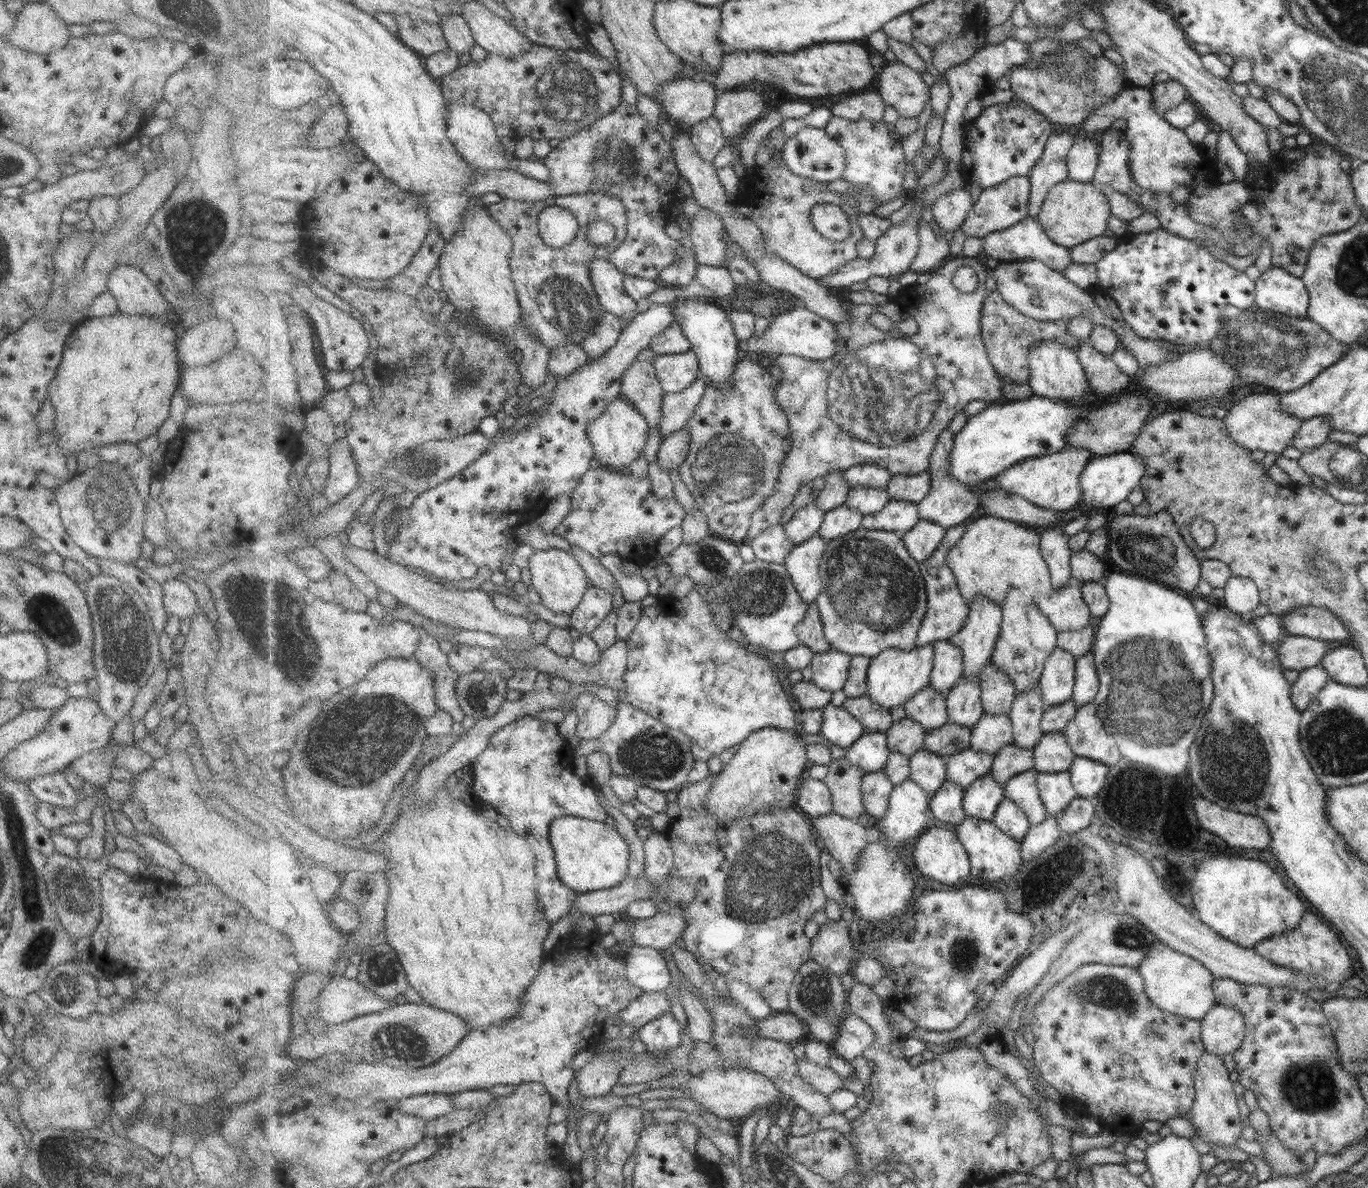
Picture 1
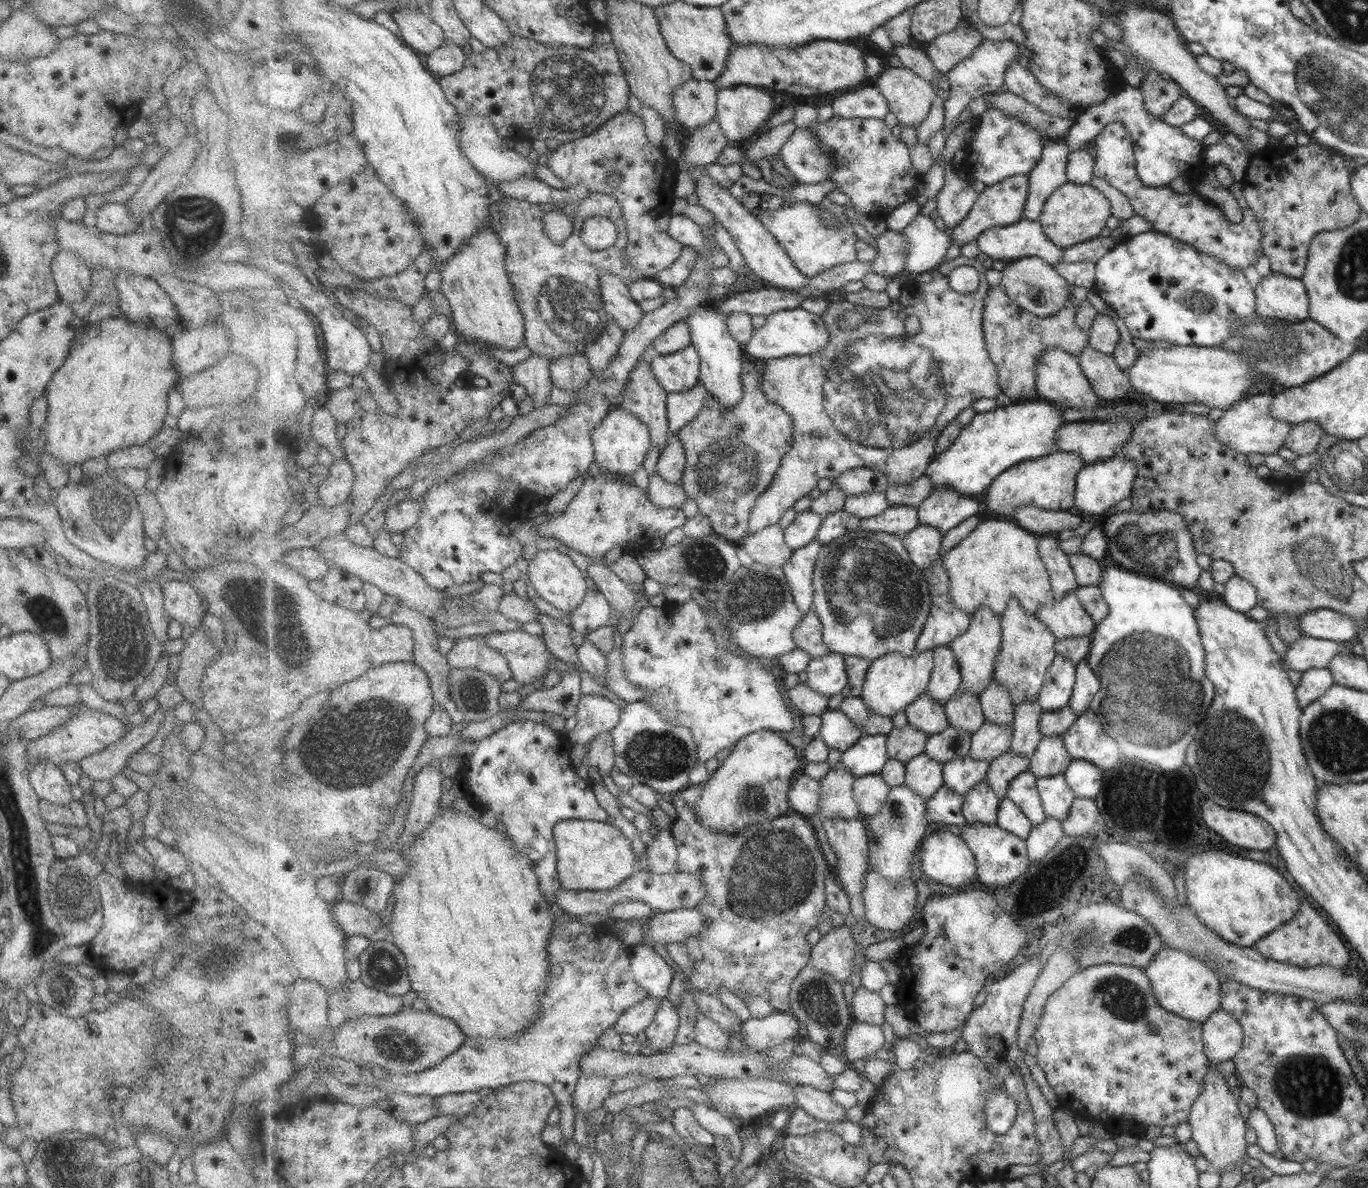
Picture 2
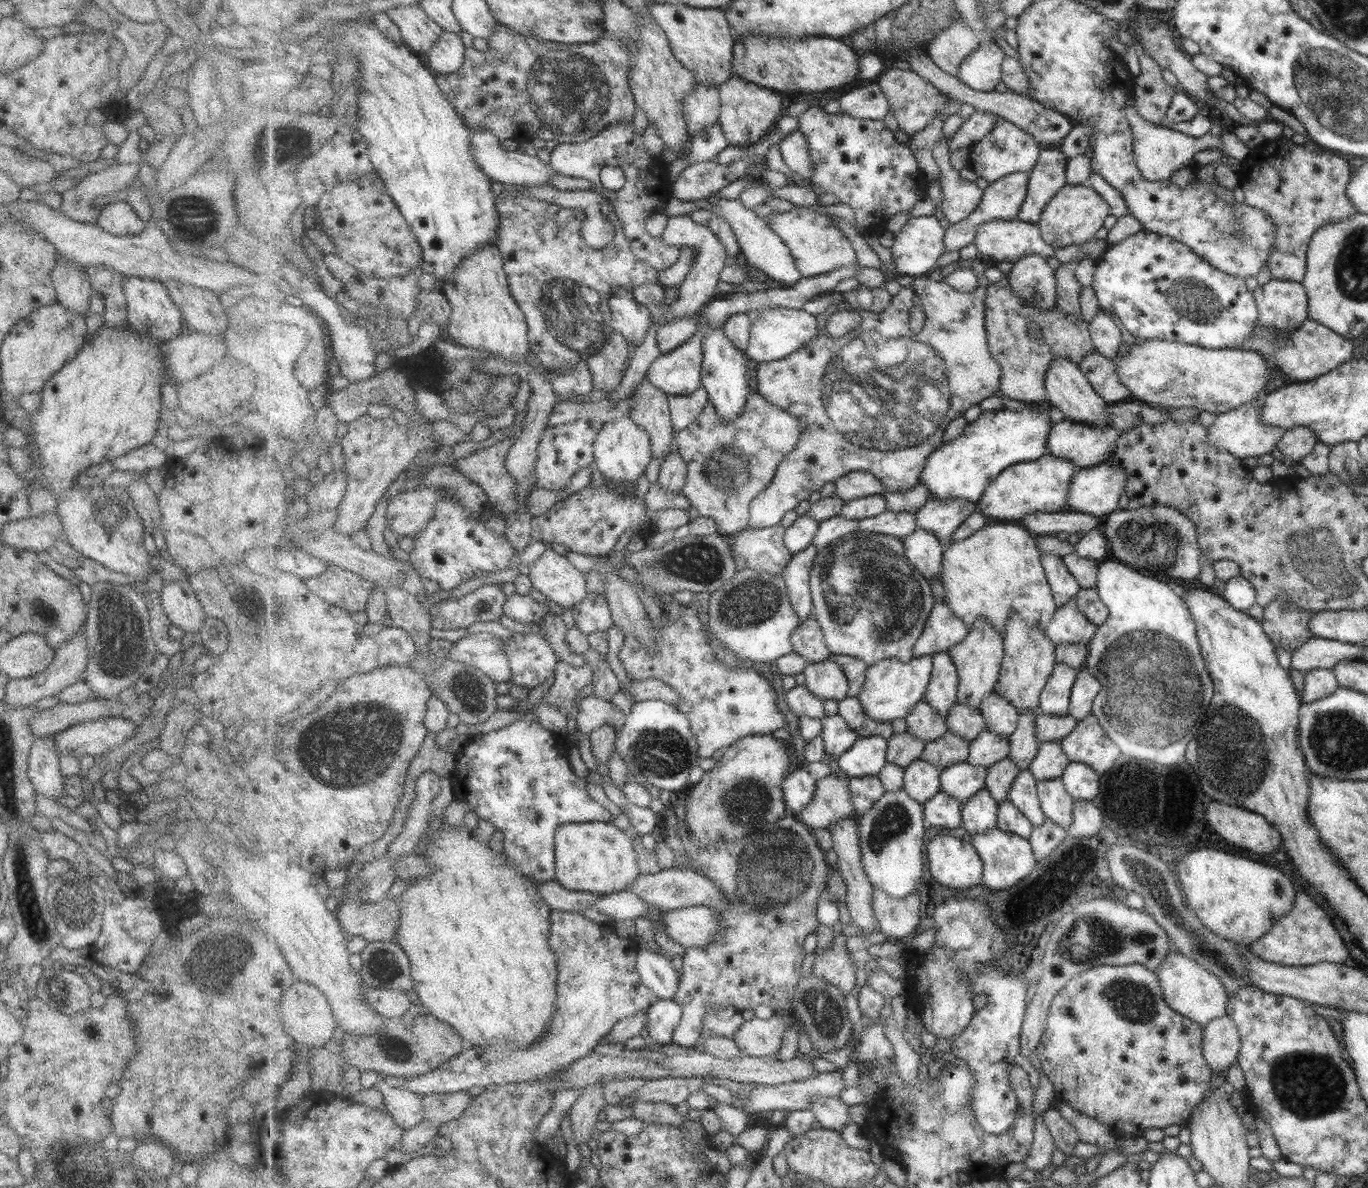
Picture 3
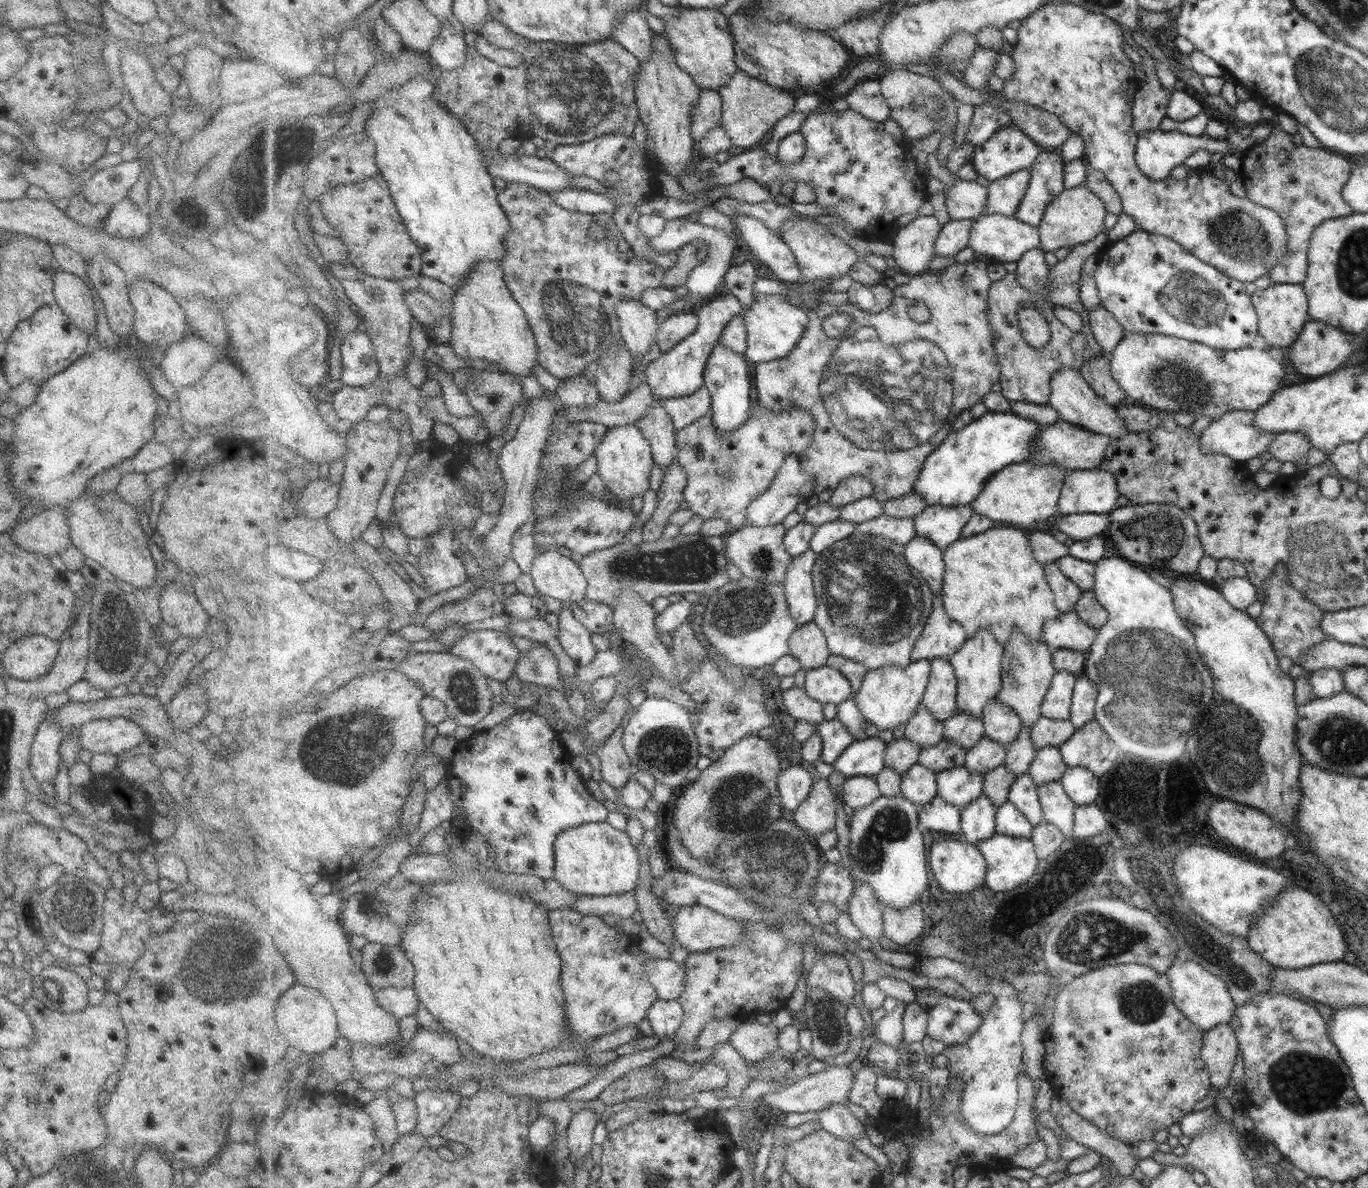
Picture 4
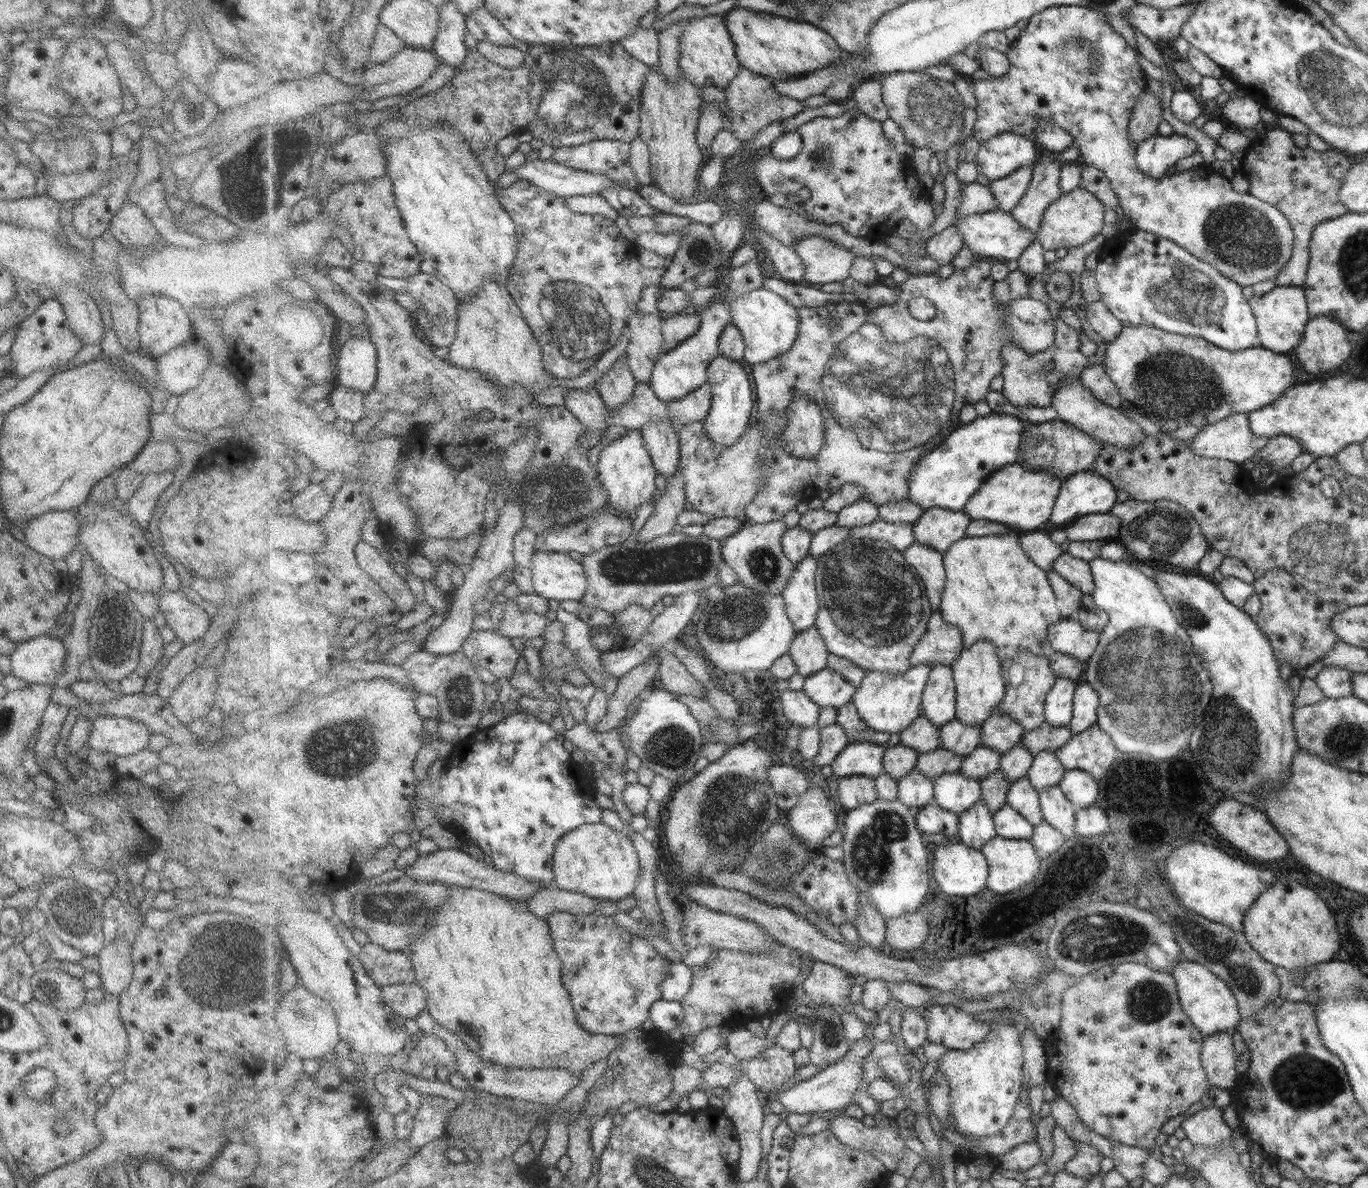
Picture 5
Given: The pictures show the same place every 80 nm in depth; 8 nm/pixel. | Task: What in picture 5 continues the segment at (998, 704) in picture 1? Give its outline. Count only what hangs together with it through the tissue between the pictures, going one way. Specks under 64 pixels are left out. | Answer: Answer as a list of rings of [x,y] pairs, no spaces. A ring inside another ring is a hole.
[[[998,706],[992,708],[992,715],[981,727],[982,744],[1001,752],[1002,755],[1015,749],[1026,734],[1017,719],[1004,713]]]

